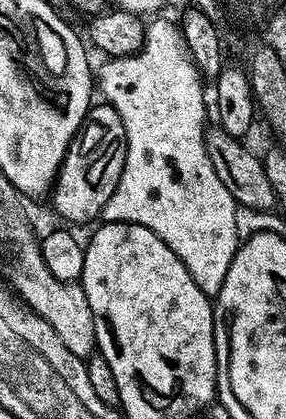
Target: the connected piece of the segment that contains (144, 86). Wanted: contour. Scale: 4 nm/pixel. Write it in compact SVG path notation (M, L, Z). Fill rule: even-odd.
M166 17L155 18L147 26L146 44L141 52L122 58L111 58L106 61L108 63L103 65L102 72L97 72L96 75L97 90L100 95L103 95L102 99L118 111L120 121L123 122L123 128L126 130L124 152L126 167L123 169L122 179L119 181L119 187L116 189L115 195L112 196L106 205L104 219L106 223L136 223L140 227L146 227L149 231L154 231L166 242L168 249L172 249L172 253L176 253L176 257L180 257L180 261L188 269L188 273L194 278L199 289L206 295L216 297L224 289L224 281L228 277L228 269L232 269L232 261L236 257L240 246L240 238L238 239L238 214L240 214L240 208L232 197L232 193L228 193L228 189L224 189L224 181L220 181L220 177L216 177L216 169L212 169L212 161L208 157L206 149L208 124L206 124L206 95L202 92L203 80L184 50L184 42L179 28L175 24L173 27L168 20L162 18Z

